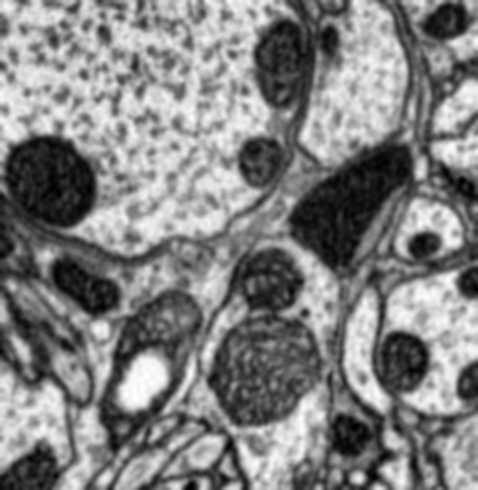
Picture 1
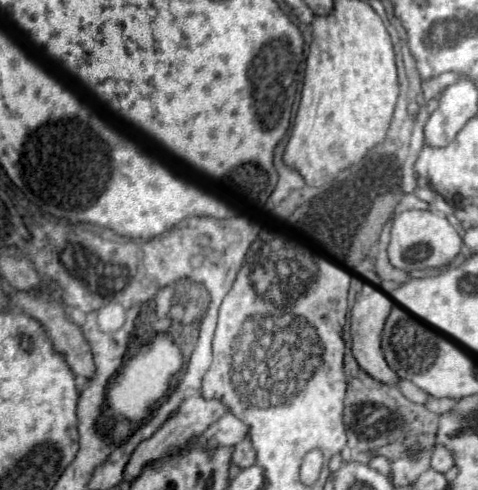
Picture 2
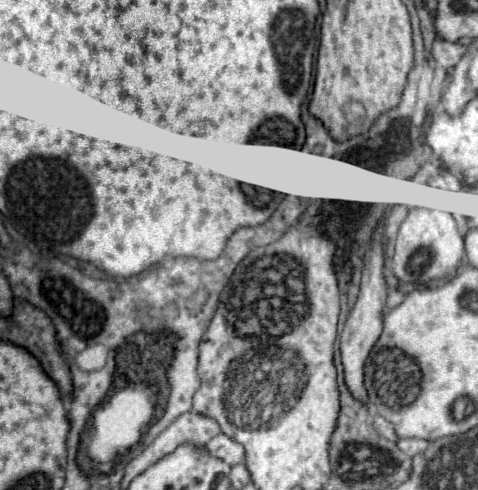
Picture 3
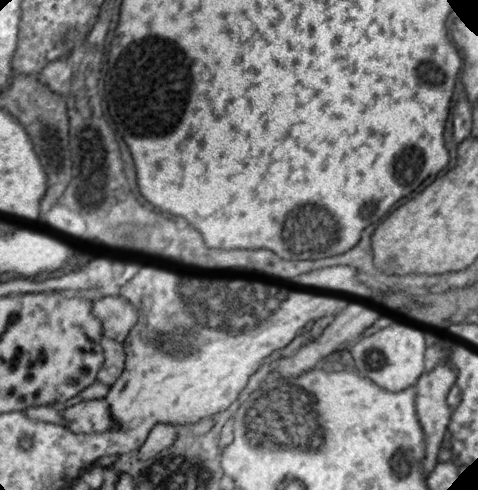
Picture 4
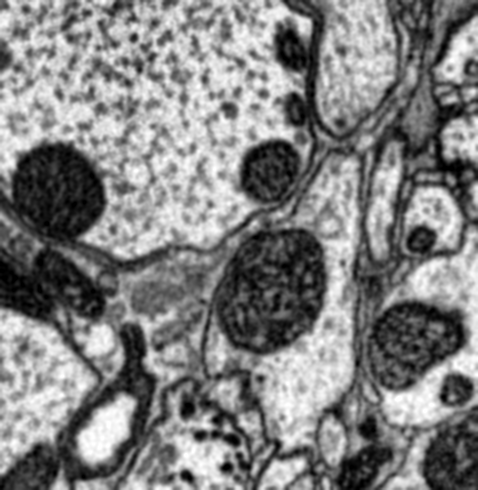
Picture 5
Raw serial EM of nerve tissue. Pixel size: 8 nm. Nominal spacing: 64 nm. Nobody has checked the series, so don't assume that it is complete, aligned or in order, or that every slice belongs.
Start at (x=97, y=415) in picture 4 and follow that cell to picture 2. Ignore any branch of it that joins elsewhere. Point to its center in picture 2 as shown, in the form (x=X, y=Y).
(x=248, y=481)

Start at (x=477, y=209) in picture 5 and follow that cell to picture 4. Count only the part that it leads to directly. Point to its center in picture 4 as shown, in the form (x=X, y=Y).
(x=433, y=414)

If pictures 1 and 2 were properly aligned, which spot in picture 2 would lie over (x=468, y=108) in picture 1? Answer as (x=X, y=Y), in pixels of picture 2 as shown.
(x=457, y=123)

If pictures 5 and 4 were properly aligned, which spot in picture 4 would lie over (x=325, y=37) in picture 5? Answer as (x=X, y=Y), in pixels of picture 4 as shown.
(x=444, y=183)

